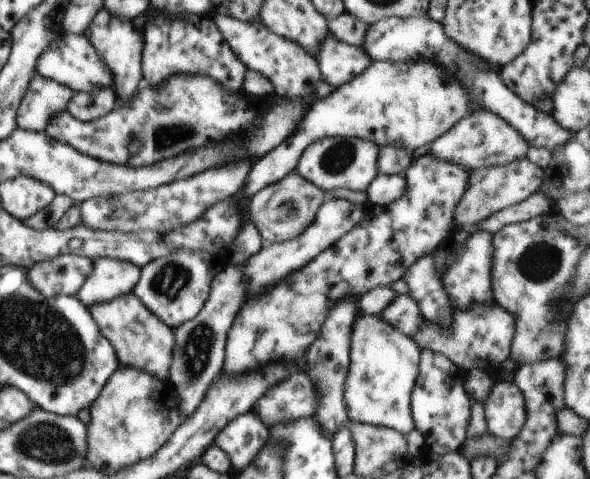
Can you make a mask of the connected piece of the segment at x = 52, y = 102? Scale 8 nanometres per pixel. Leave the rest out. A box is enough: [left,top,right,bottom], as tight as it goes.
[16,73,72,132]

